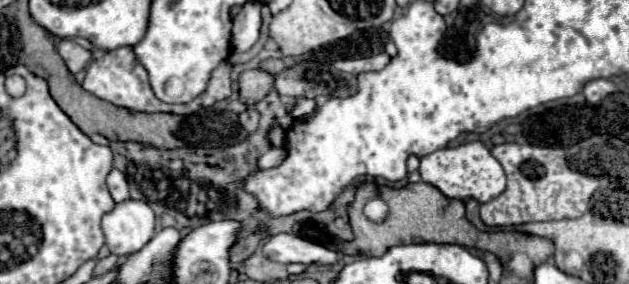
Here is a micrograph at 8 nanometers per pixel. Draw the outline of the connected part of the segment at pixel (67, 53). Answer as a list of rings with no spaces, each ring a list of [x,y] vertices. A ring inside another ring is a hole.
[[[59,40],[57,44],[57,52],[61,54],[61,58],[65,60],[67,68],[77,74],[79,70],[83,70],[87,66],[87,62],[91,60],[91,52],[85,50],[83,46],[79,46],[73,40]]]

